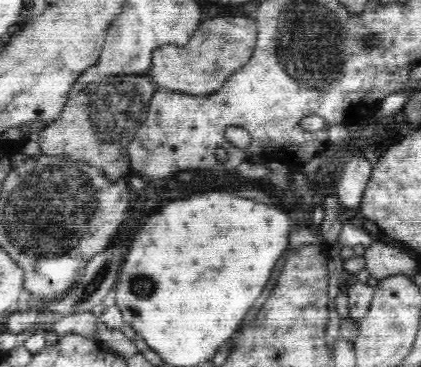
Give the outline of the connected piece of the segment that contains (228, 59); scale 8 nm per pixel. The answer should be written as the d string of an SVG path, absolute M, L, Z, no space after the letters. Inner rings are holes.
M211 18L203 22L183 48L167 44L153 52L153 82L161 90L175 90L183 94L211 94L227 82L227 78L243 68L255 50L257 26L251 18Z

